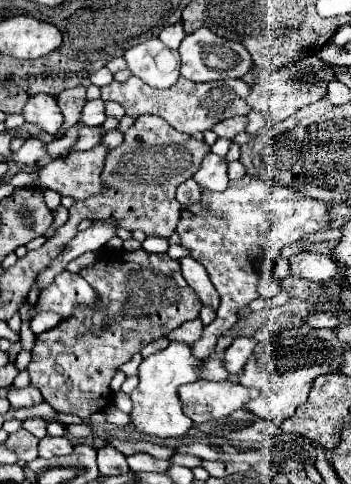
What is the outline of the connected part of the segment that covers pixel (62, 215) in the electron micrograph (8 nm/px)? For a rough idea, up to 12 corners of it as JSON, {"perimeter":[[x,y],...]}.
{"perimeter":[[62,205],[52,212],[54,221],[44,237],[54,235],[68,219],[68,209]]}

